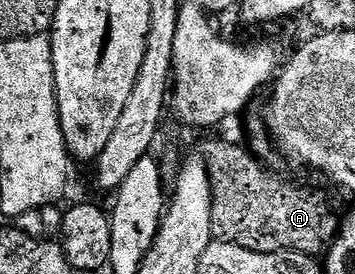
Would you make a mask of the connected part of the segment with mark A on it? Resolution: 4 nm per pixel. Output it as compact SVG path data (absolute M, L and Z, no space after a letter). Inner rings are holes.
M212 144L202 152L212 183L215 239L221 244L237 244L255 252L323 253L338 232L335 218L328 216L323 194L275 176L245 148L236 144Z

